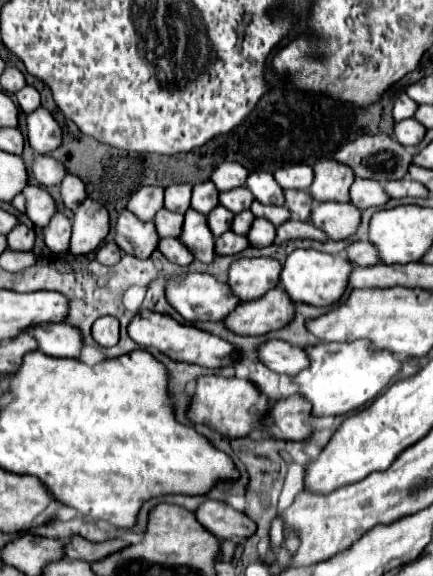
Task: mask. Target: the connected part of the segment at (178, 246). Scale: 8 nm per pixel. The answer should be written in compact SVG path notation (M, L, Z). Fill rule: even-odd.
M162 238L160 244L158 244L158 250L160 250L170 262L174 262L174 264L178 264L178 266L188 266L188 264L194 260L192 252L190 252L190 250L184 246L184 242L180 242L178 238Z

